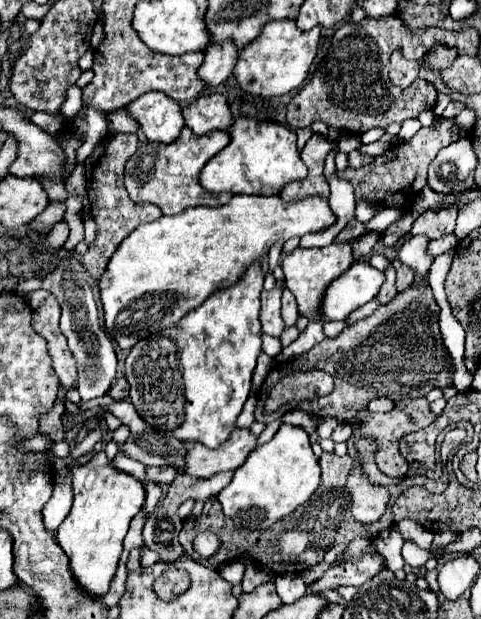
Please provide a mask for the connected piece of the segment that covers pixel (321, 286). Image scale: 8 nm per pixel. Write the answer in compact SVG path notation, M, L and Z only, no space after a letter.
M329 244L325 248L295 248L291 256L287 256L283 260L283 272L285 272L285 284L287 288L293 292L297 306L299 306L299 314L303 314L307 320L323 320L321 316L321 304L323 304L323 296L325 290L329 288L329 284L333 282L333 278L337 276L335 270L349 270L349 266L353 264L353 252L351 252L351 244Z

